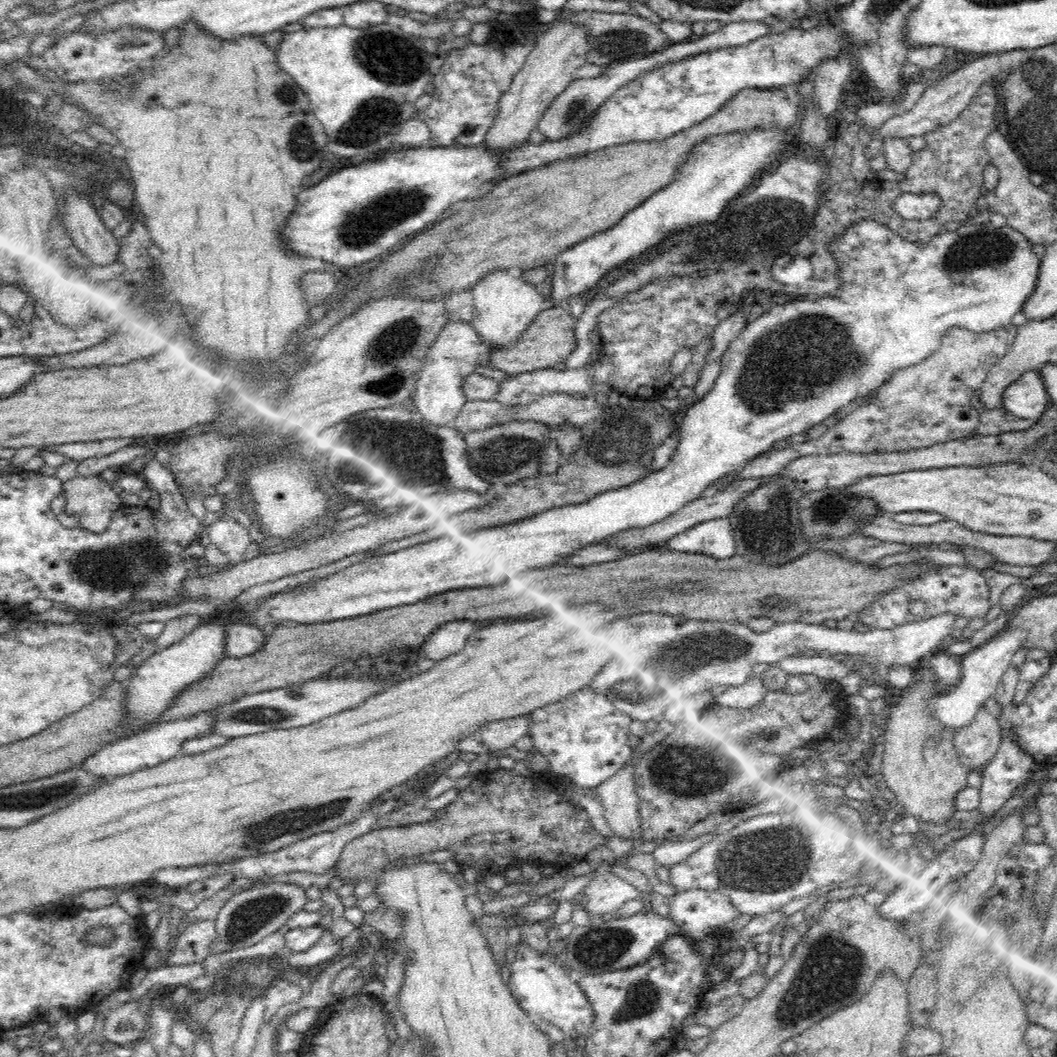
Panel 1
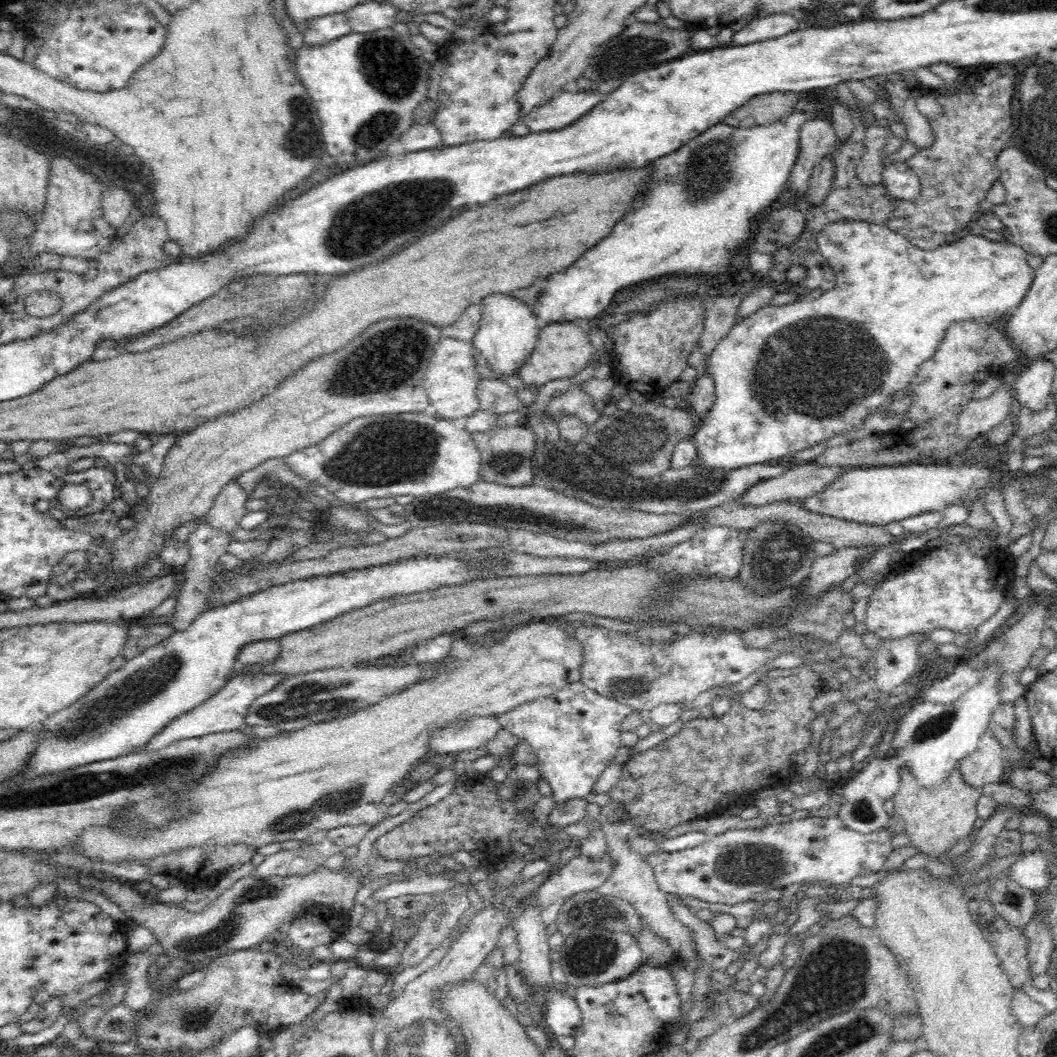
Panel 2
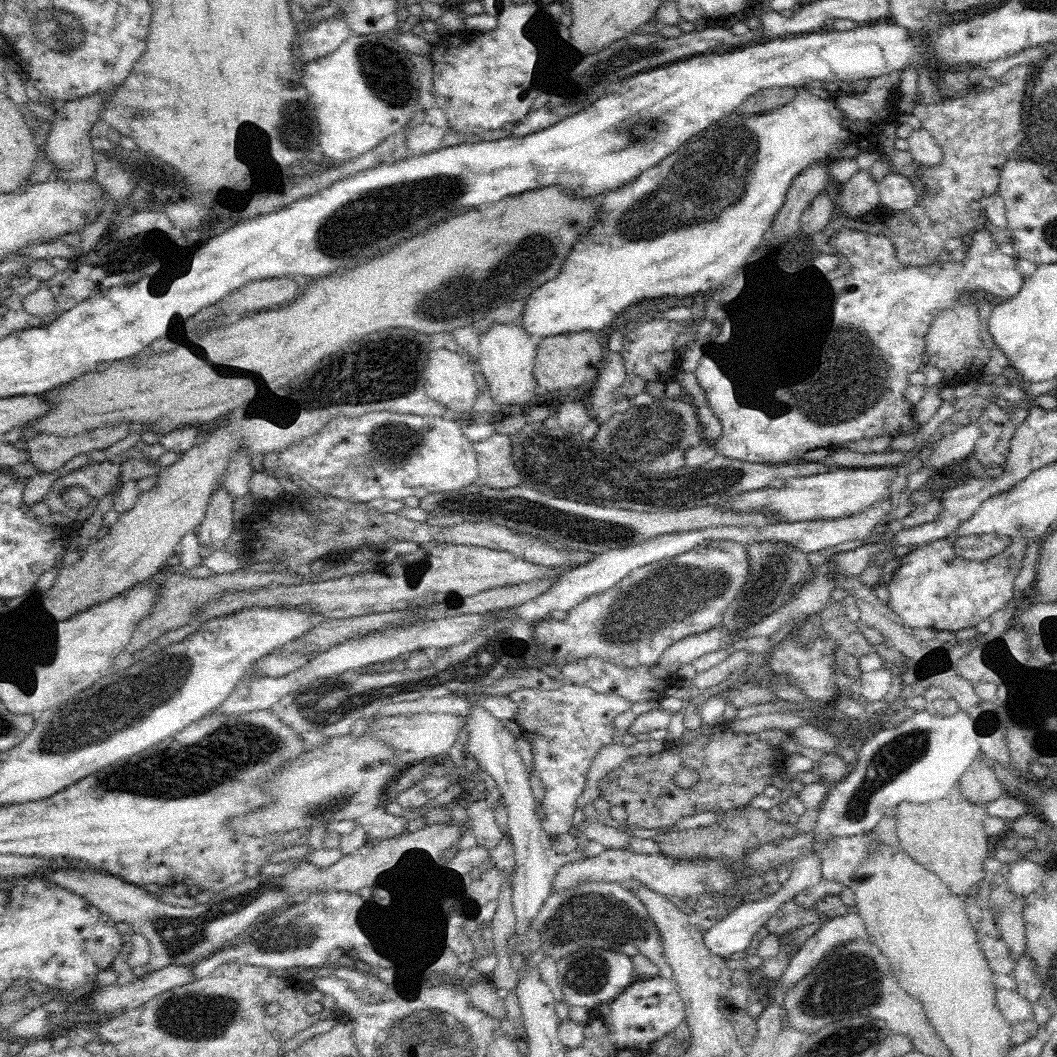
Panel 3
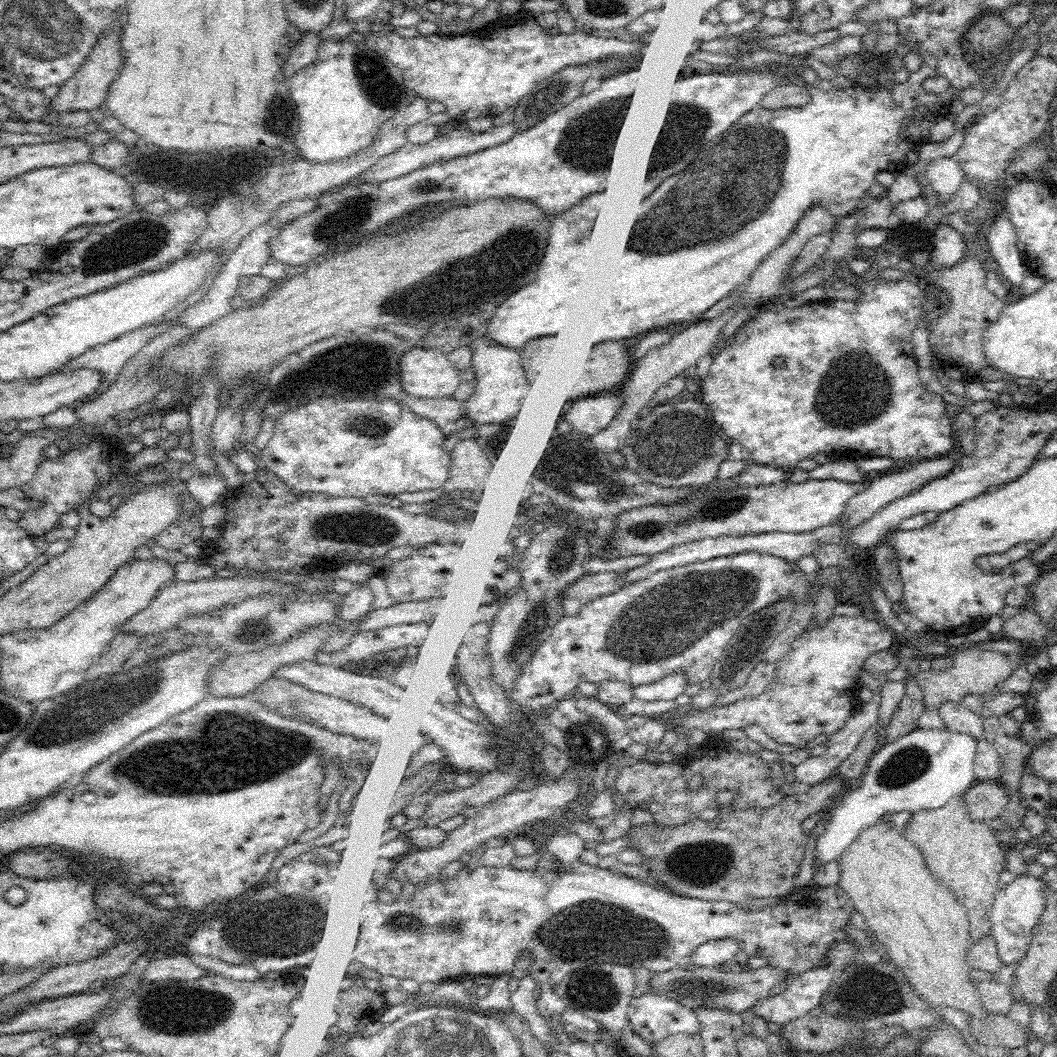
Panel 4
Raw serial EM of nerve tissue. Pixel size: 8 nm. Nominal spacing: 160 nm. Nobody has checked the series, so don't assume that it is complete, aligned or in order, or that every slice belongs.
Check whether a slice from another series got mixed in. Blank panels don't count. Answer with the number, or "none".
none

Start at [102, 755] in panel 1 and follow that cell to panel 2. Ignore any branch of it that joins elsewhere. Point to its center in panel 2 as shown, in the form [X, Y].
[225, 710]

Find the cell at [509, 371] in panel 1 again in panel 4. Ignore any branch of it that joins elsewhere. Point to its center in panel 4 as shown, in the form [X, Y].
[596, 369]

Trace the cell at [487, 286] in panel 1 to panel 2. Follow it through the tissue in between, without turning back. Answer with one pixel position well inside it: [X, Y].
[509, 329]

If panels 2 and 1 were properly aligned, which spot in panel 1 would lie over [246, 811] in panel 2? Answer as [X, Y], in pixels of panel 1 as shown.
[252, 815]

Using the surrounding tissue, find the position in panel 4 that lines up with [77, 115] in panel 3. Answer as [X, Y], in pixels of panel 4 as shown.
[60, 108]

